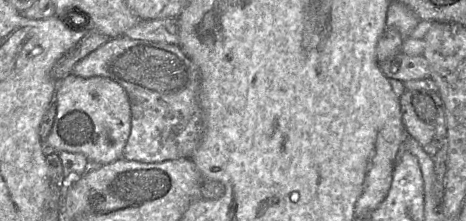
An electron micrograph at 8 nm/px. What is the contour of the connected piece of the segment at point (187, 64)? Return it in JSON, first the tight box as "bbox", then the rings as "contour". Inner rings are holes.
{"bbox":[71,36,204,163],"contour":[[[119,36],[77,62],[71,74],[82,78],[109,78],[127,93],[131,128],[123,159],[157,163],[192,157],[204,132],[204,116],[199,101],[201,75],[196,64],[179,45]]]}

